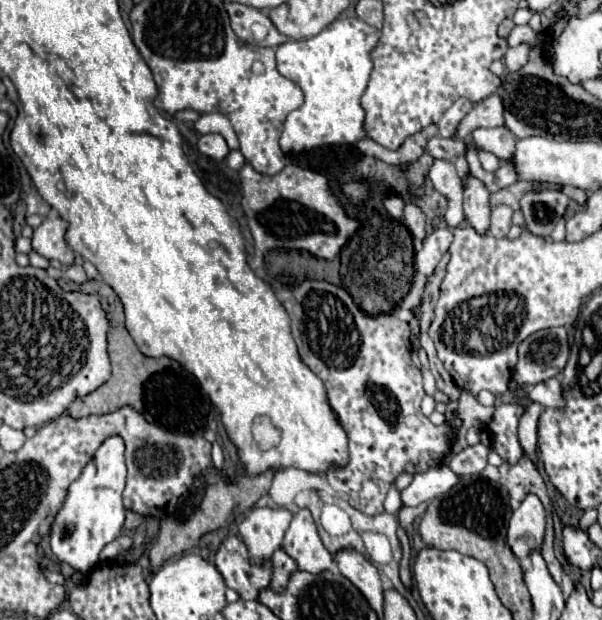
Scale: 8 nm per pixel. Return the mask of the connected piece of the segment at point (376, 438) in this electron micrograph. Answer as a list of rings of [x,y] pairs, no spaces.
[[[302,281],[294,291],[292,299],[284,303],[284,309],[292,321],[292,337],[298,345],[298,353],[302,361],[324,381],[328,405],[338,417],[340,425],[348,435],[350,457],[342,467],[328,467],[324,471],[324,479],[330,483],[334,491],[346,493],[350,497],[350,505],[366,515],[382,513],[382,501],[402,473],[424,473],[430,467],[442,463],[448,453],[446,425],[432,425],[428,417],[422,415],[420,403],[424,397],[422,373],[412,363],[412,329],[406,321],[400,321],[394,313],[366,315],[354,303],[352,295],[328,281]]]

